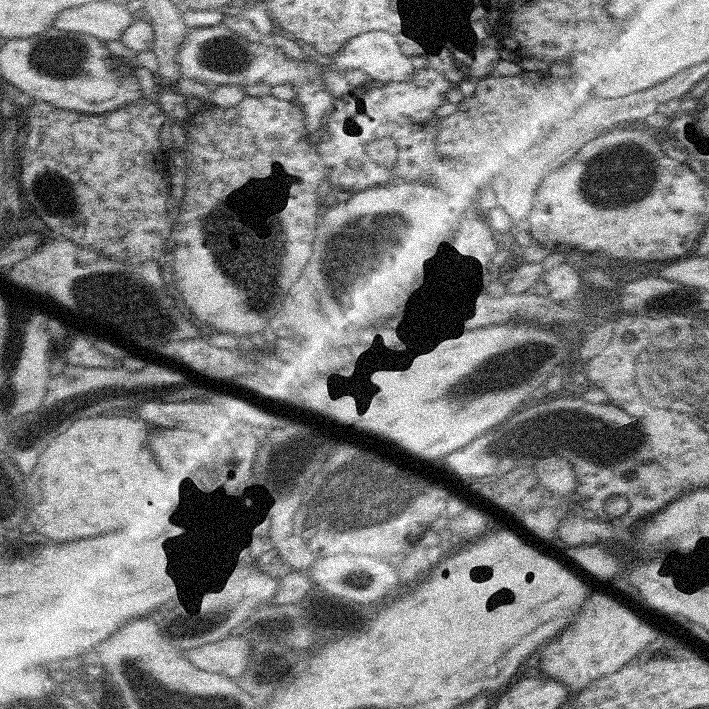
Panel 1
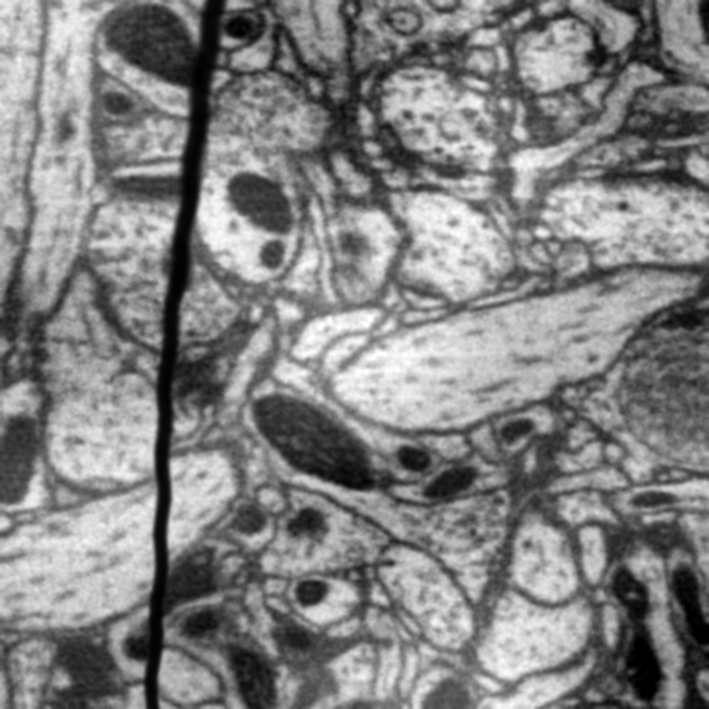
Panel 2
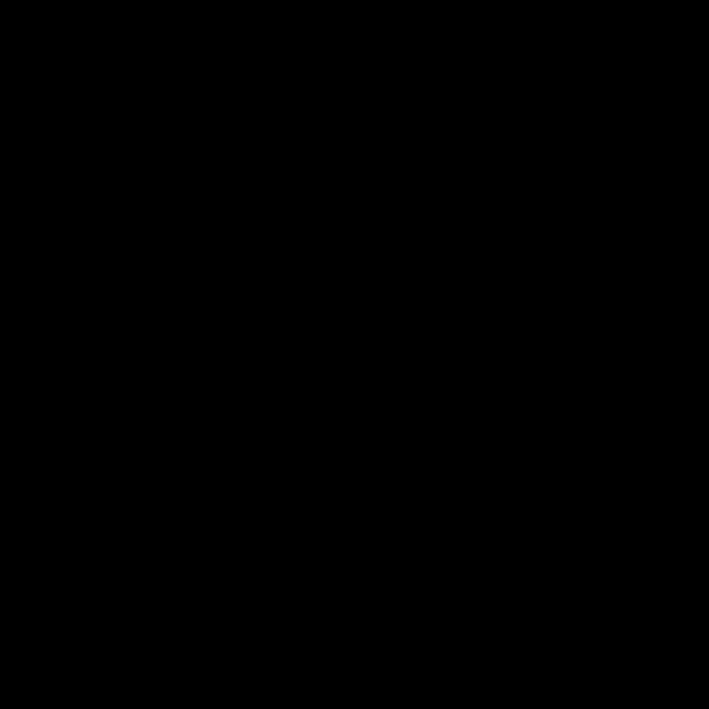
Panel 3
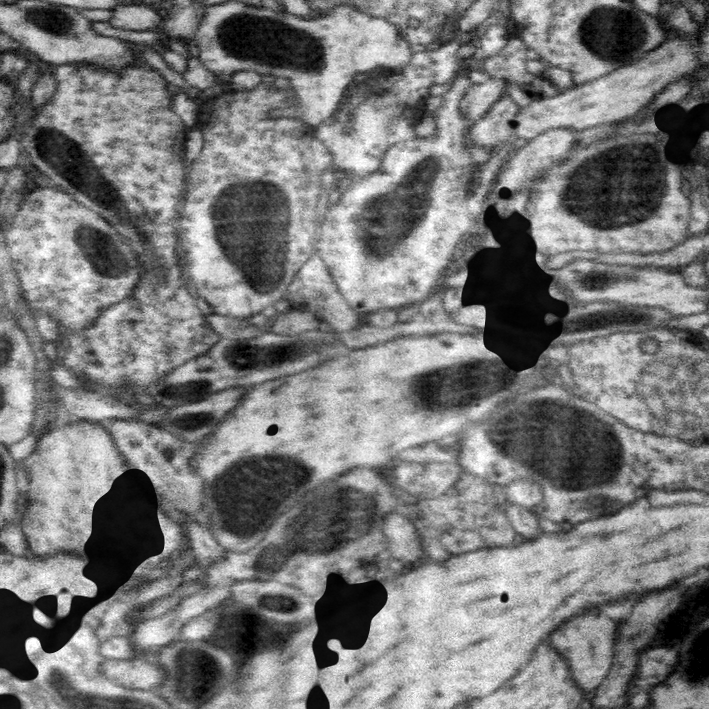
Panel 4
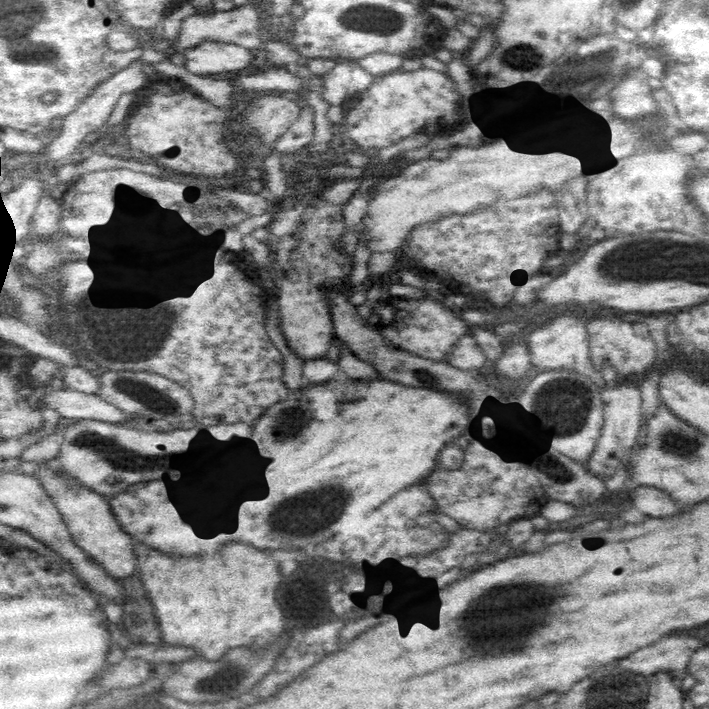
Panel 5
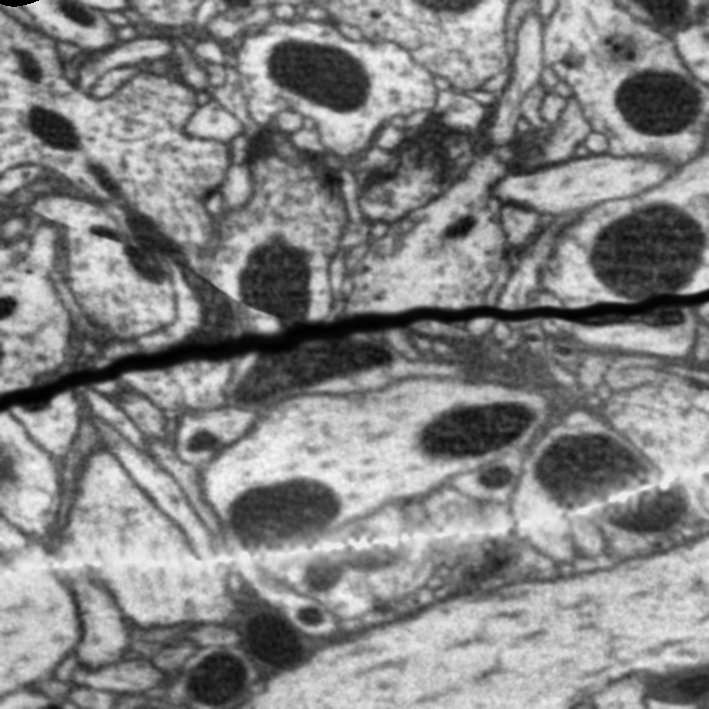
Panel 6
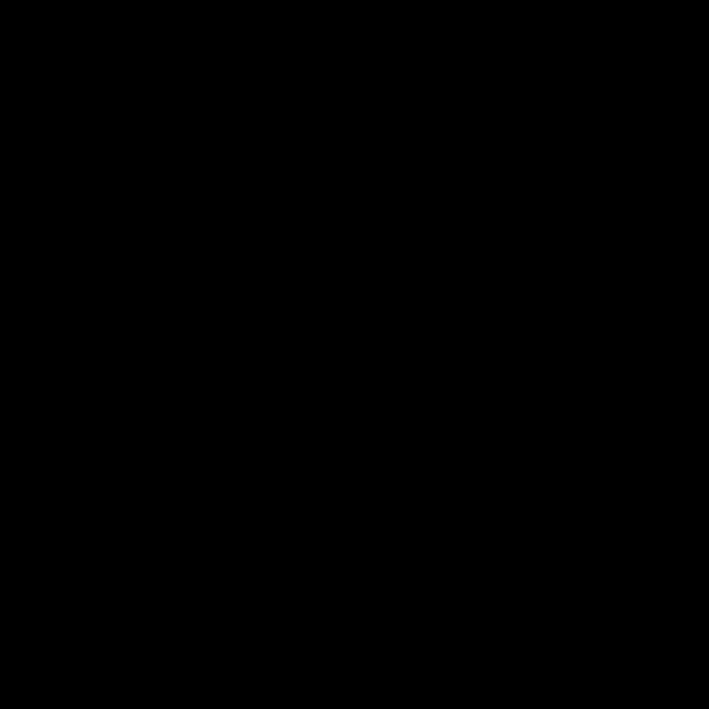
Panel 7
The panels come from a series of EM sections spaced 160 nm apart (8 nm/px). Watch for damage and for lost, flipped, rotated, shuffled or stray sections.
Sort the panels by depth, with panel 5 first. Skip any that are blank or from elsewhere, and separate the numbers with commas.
5, 6, 4, 1, 2

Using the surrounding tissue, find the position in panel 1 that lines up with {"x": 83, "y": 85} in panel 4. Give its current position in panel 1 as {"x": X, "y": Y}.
{"x": 71, "y": 111}

